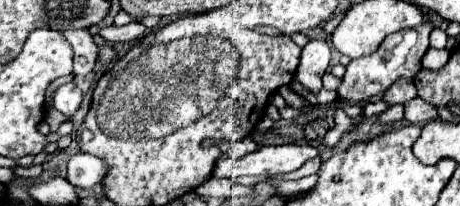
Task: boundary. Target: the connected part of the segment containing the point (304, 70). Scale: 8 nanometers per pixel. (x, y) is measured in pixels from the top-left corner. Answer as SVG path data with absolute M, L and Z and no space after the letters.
M313 39L303 47L295 79L309 91L317 93L321 89L321 77L331 61L331 47L327 39Z

